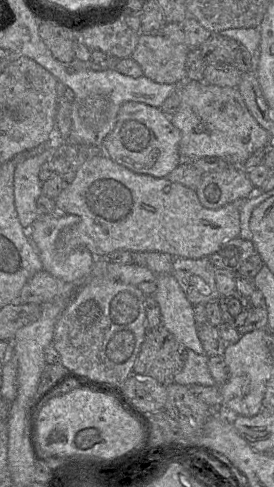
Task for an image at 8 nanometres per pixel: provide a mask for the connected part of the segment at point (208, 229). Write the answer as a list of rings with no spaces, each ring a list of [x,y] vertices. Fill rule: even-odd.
[[[106,154],[86,159],[73,182],[54,200],[57,213],[80,217],[78,224],[59,233],[55,242],[57,256],[68,256],[78,248],[86,248],[96,258],[126,250],[199,259],[211,256],[224,243],[240,237],[241,232],[239,202],[242,200],[218,209],[205,208],[195,190],[168,178],[133,172]]]

